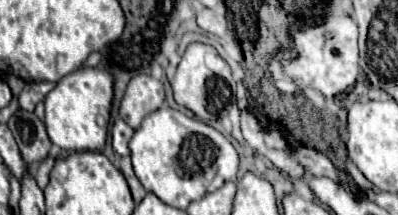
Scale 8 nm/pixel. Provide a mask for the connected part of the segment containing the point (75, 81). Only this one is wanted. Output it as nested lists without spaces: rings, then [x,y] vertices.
[[[79,68],[61,78],[45,96],[45,126],[51,142],[63,150],[103,150],[111,118],[115,78],[99,68]]]

